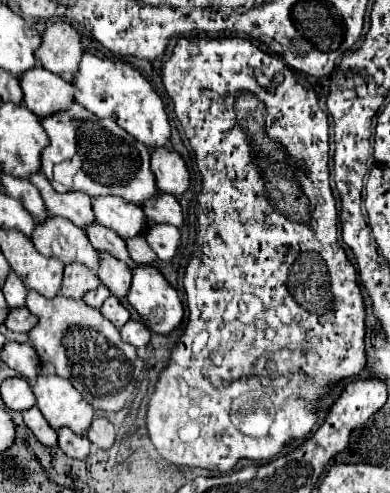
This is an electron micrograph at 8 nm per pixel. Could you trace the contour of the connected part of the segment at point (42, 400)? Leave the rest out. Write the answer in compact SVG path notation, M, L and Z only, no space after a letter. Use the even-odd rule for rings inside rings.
M38 375L34 385L38 409L46 421L54 427L70 427L74 433L84 435L94 419L92 405L70 385L70 381L58 375Z

